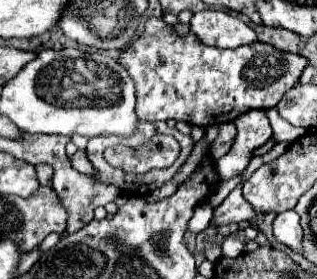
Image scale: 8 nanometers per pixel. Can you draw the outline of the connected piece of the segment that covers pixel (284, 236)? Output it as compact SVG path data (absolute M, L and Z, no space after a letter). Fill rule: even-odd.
M295 210L277 214L273 222L273 234L277 242L293 248L295 252L301 252L301 226L299 226L299 216Z

